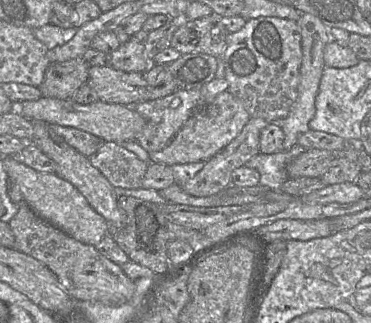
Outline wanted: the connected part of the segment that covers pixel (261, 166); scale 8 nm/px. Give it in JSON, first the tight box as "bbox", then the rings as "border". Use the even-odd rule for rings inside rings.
{"bbox":[243,144,304,195],"border":[[[299,144],[290,150],[281,150],[272,154],[259,152],[248,162],[246,167],[256,169],[260,174],[259,184],[253,187],[243,187],[251,195],[264,194],[269,189],[281,190],[283,183],[289,178],[286,166],[293,158],[302,153],[304,148]]]}

